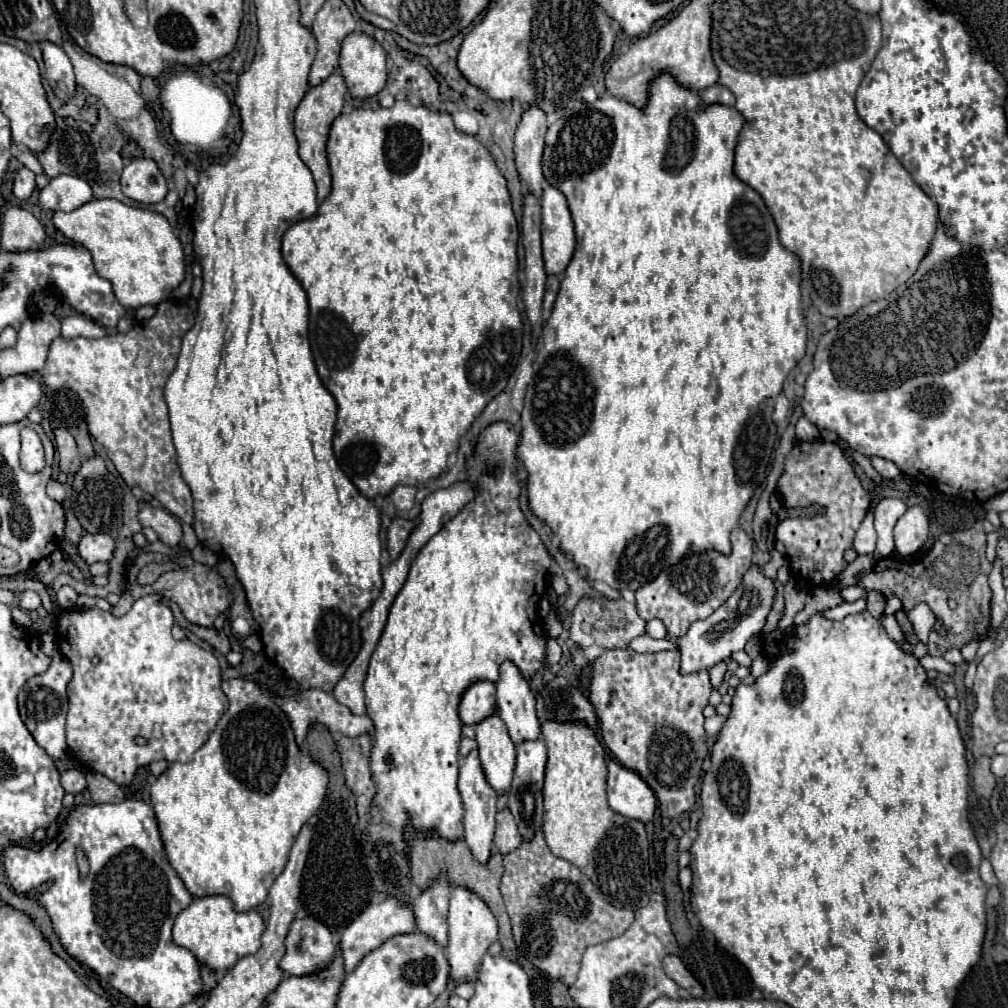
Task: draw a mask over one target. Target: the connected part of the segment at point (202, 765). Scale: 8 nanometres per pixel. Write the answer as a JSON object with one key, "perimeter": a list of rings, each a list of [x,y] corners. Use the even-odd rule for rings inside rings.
{"perimeter":[[[246,679],[222,681],[222,691],[226,693],[226,697],[230,701],[230,707],[222,715],[222,719],[218,721],[218,725],[212,731],[210,739],[196,751],[196,755],[194,755],[194,759],[190,763],[178,763],[178,761],[170,763],[168,769],[150,787],[150,797],[152,797],[152,807],[156,811],[156,819],[158,819],[160,835],[162,835],[162,841],[164,841],[164,849],[168,853],[168,861],[176,869],[180,879],[184,881],[184,885],[190,891],[190,895],[194,895],[194,897],[228,895],[234,901],[234,909],[236,911],[248,911],[248,909],[254,909],[254,907],[258,907],[260,903],[266,901],[268,889],[272,887],[274,879],[284,871],[284,865],[288,861],[288,853],[290,853],[290,849],[292,849],[292,845],[294,845],[302,825],[320,809],[320,805],[322,805],[322,801],[326,797],[328,773],[326,773],[326,769],[318,761],[314,761],[310,755],[300,751],[300,747],[296,743],[296,737],[294,737],[294,731],[292,731],[292,725],[290,725],[290,719],[278,707],[278,703],[272,697],[272,693],[268,693],[266,689],[262,689],[256,683],[246,681]]]}

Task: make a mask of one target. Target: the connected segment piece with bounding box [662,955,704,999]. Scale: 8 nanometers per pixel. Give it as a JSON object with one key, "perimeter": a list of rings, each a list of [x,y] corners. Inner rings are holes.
{"perimeter":[[[668,955],[668,957],[664,957],[662,967],[664,967],[664,973],[666,973],[672,981],[676,981],[682,989],[686,989],[692,997],[698,999],[698,997],[704,995],[704,987],[688,973],[688,969],[684,967],[684,963],[680,961],[678,955]]]}

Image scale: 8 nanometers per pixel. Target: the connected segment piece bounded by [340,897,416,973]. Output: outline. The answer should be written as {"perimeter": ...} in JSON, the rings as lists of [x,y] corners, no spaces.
{"perimeter":[[[388,897],[382,903],[368,905],[368,909],[364,909],[364,913],[360,913],[360,917],[356,917],[356,921],[352,921],[352,925],[348,925],[348,929],[342,931],[340,949],[342,949],[346,973],[352,973],[352,969],[362,961],[362,957],[368,955],[372,949],[378,949],[386,939],[412,931],[416,931],[416,917],[404,901],[396,897]]]}

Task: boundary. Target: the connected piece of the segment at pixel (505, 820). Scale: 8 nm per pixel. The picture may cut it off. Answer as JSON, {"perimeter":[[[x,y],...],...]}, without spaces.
{"perimeter":[[[508,809],[500,811],[496,815],[496,835],[494,835],[494,847],[506,855],[510,851],[514,851],[518,845],[522,843],[522,837],[518,833],[516,821],[512,817],[512,813]]]}

